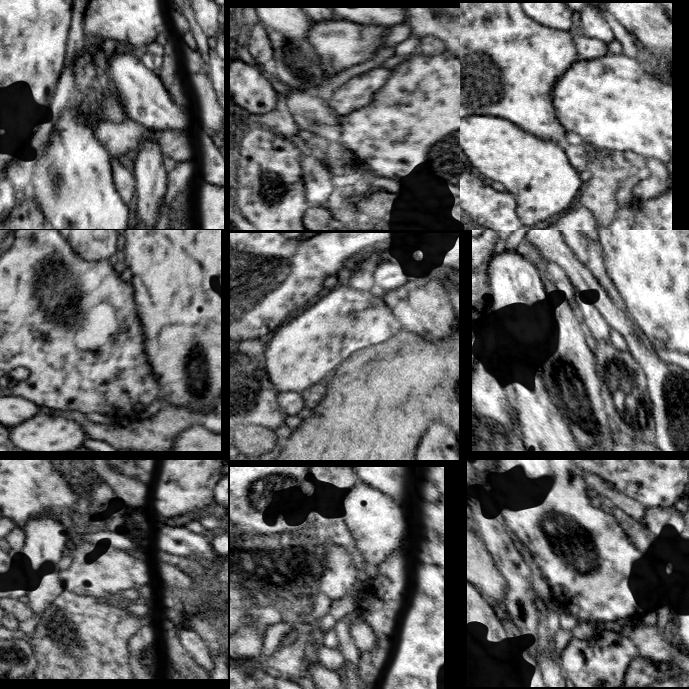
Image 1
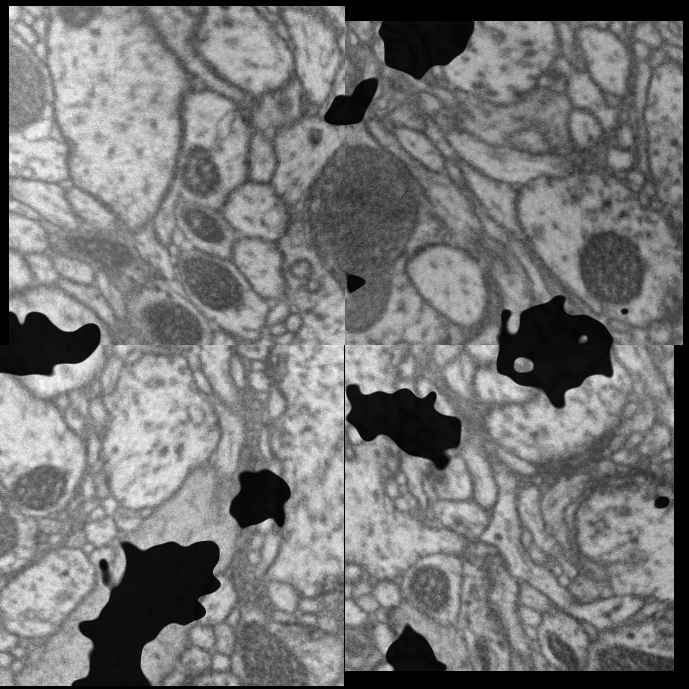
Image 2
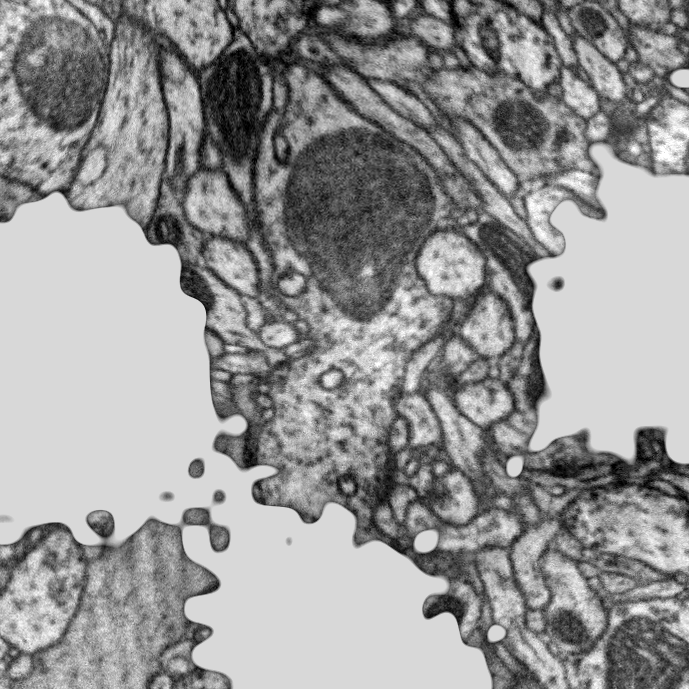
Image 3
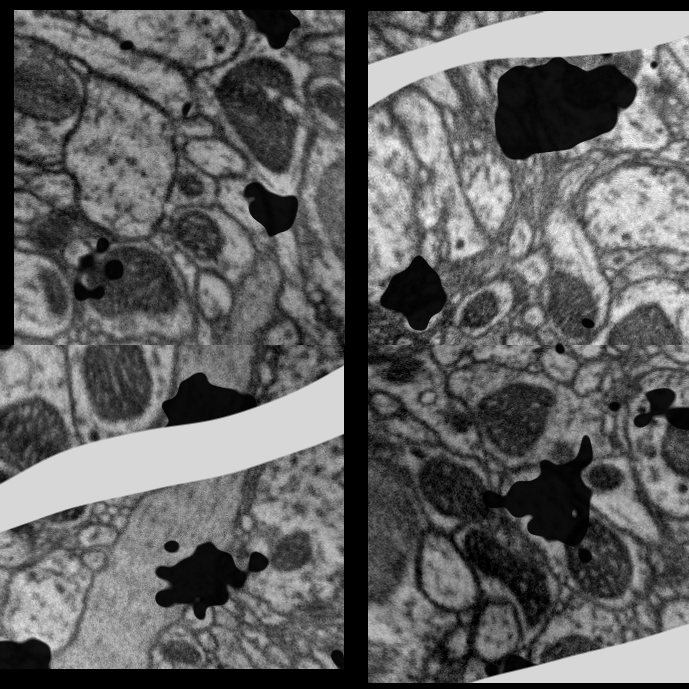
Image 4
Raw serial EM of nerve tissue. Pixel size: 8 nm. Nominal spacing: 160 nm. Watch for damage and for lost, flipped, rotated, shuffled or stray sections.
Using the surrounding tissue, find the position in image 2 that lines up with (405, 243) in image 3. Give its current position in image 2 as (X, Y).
(394, 249)

